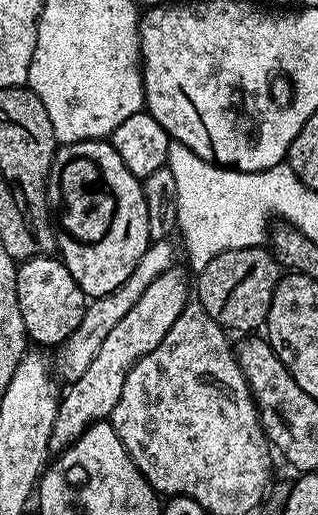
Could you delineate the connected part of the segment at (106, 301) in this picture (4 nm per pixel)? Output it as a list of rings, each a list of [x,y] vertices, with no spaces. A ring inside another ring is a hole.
[[[167,240],[152,241],[142,255],[142,259],[138,259],[134,271],[130,271],[130,279],[126,279],[126,283],[122,283],[122,287],[89,300],[82,323],[78,323],[78,331],[71,333],[64,340],[64,344],[55,350],[54,369],[57,374],[60,372],[65,377],[65,382],[76,381],[86,372],[86,367],[90,367],[94,355],[98,355],[98,351],[102,348],[106,335],[110,335],[110,331],[114,331],[114,326],[125,317],[126,311],[130,311],[130,307],[134,307],[134,303],[138,303],[142,291],[146,291],[146,287],[150,287],[150,283],[154,283],[154,279],[158,279],[158,275],[167,273],[173,268],[172,249],[168,244]]]

